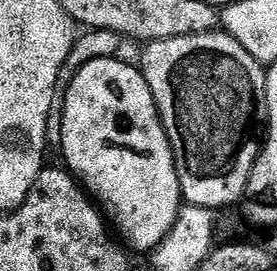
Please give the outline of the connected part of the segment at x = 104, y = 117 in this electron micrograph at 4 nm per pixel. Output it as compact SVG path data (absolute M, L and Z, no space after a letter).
M94 58L75 72L70 87L67 90L65 87L60 109L62 112L60 149L66 157L65 165L77 175L81 185L92 195L93 201L112 223L113 229L115 231L118 229L122 233L121 241L131 251L132 249L157 251L177 226L184 199L174 163L174 153L141 69L137 65L129 66L118 58Z

